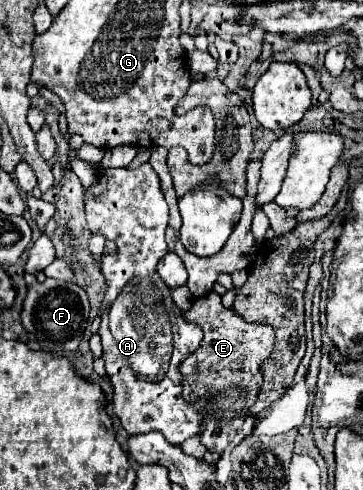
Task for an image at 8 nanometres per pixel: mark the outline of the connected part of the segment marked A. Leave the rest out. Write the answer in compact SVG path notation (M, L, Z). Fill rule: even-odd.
M141 164L139 168L105 168L97 174L97 180L85 188L85 214L87 226L93 234L105 236L105 240L113 240L117 244L117 254L107 254L101 260L101 270L107 278L107 294L101 304L101 340L103 340L103 356L105 356L105 370L109 380L115 388L113 410L121 420L121 426L127 434L143 434L151 430L159 430L165 438L173 444L181 444L183 440L201 434L201 414L187 406L181 396L181 374L179 362L187 358L197 344L201 344L201 328L193 322L185 322L181 318L181 310L173 304L169 288L159 280L155 274L155 264L159 262L161 254L167 252L165 244L165 228L169 220L169 208L163 198L163 190L159 184L159 176L149 164ZM117 298L127 298L121 318L111 318L111 308L117 304Z

